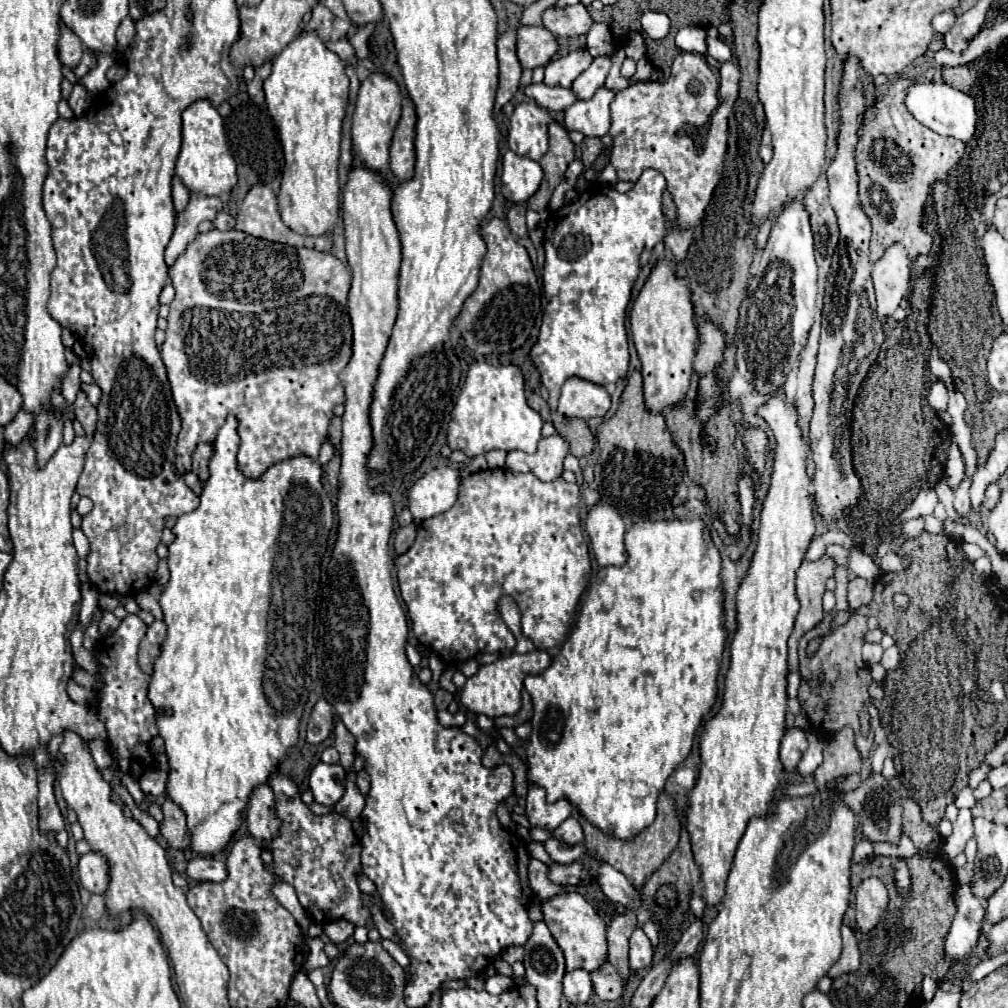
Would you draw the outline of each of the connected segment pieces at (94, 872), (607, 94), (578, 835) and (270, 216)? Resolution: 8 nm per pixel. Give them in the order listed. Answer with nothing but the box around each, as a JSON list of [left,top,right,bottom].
[[78,851,110,893],[564,85,616,137],[552,817,584,845],[234,185,332,251]]

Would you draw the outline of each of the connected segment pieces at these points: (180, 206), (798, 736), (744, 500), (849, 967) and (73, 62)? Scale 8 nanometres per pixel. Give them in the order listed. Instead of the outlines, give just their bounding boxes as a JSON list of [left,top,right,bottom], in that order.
[[172,179,190,215],[780,727,806,769],[738,475,754,527],[828,927,860,979],[58,25,86,67]]

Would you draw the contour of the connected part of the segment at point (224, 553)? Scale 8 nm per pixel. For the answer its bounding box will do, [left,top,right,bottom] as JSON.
[148,415,334,853]

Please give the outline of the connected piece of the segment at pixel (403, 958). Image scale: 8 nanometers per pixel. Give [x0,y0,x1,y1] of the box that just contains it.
[381,939,411,982]

